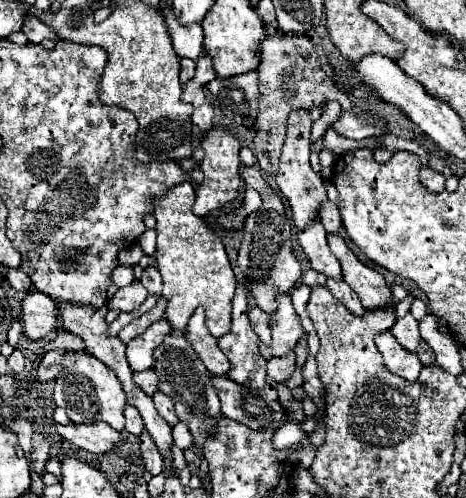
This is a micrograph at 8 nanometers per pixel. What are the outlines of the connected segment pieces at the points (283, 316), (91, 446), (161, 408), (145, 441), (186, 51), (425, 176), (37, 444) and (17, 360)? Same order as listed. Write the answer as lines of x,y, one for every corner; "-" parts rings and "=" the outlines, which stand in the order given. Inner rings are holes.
291,294
277,296
277,304
279,304
279,308
273,314
273,324
271,324
271,332
273,332
271,348
261,346
261,354
267,358
289,354
291,350
295,350
297,342
307,336
307,332
301,326
301,320
293,308
=
105,422
67,424
67,426
57,424
57,432
65,440
69,440
75,446
79,446
87,452
93,452
93,454
107,454
121,442
121,432
113,430
=
155,392
153,402
155,402
155,408
161,414
161,418
165,418
171,426
175,426
179,422
177,414
173,412
173,400
169,400
169,396
165,396
163,392
=
141,434
141,454
143,454
143,460
145,460
145,470
149,470
153,476
163,472
161,454
157,452
157,446
153,444
149,434
=
169,10
167,16
167,24
169,24
169,32
171,32
171,40
175,46
175,52
183,58
191,58
197,60
201,54
201,44
203,44
203,30
199,24
193,24
189,28
181,28
181,24
177,24
173,12
=
425,164
419,168
419,178
421,178
421,184
431,192
443,192
445,190
445,178
441,174
433,172
=
33,434
33,462
35,462
35,470
39,474
43,474
45,470
45,462
49,460
49,444
45,442
45,438
41,434
=
15,348
15,352
9,356
9,368
15,372
15,374
21,374
25,370
25,356
21,350

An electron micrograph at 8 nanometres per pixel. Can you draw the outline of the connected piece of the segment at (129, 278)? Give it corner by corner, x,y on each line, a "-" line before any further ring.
117,266
117,272
113,272
113,282
117,286
129,286
133,280
133,266

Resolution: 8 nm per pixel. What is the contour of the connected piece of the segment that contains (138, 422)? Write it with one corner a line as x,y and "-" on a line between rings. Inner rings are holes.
127,406
127,408
125,408
125,420
127,420
127,424
125,424
125,430
127,430
129,434
135,434
135,436
139,436
139,434
145,430
143,418
141,418
141,414
137,412
137,408
133,408
133,406

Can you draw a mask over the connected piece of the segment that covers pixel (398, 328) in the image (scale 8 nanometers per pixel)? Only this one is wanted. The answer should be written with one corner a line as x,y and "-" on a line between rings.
407,314
405,318
399,318
399,320
393,324
391,332
393,332
393,336
397,338
397,342
399,342
405,350
417,352
417,346
419,346
419,342
421,342
421,334
419,334
419,324
417,324
417,320
415,320
411,314

